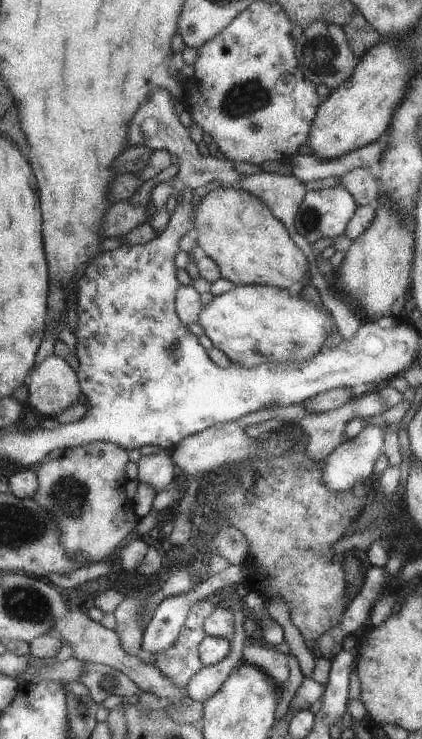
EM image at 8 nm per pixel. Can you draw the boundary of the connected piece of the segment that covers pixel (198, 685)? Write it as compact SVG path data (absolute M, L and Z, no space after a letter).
M238 606L232 610L233 635L229 639L229 653L216 664L202 666L201 670L189 680L186 696L203 705L225 682L227 678L238 670L239 652L245 646L245 632L243 632L243 621L245 620Z

